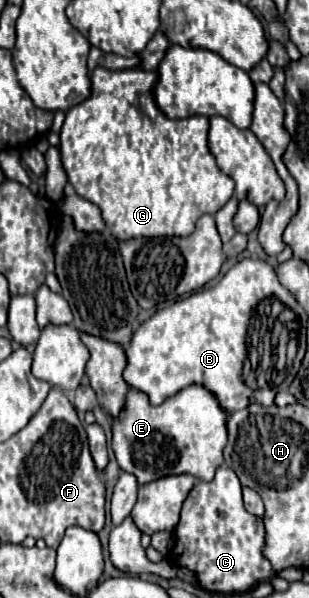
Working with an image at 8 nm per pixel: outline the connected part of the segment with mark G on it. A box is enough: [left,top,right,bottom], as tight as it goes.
[60,67,234,239]

